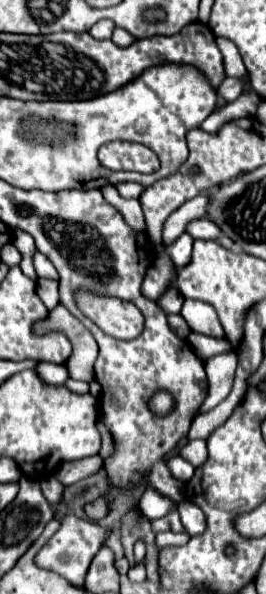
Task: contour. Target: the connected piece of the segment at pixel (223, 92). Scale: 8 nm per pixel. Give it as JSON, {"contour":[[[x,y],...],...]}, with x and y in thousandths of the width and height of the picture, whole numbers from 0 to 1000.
{"contour":[[[838,133],[838,140],[816,146],[816,160],[831,167],[846,167],[853,173],[868,173],[868,170],[883,170],[906,160],[906,146],[914,143],[891,133]]]}

